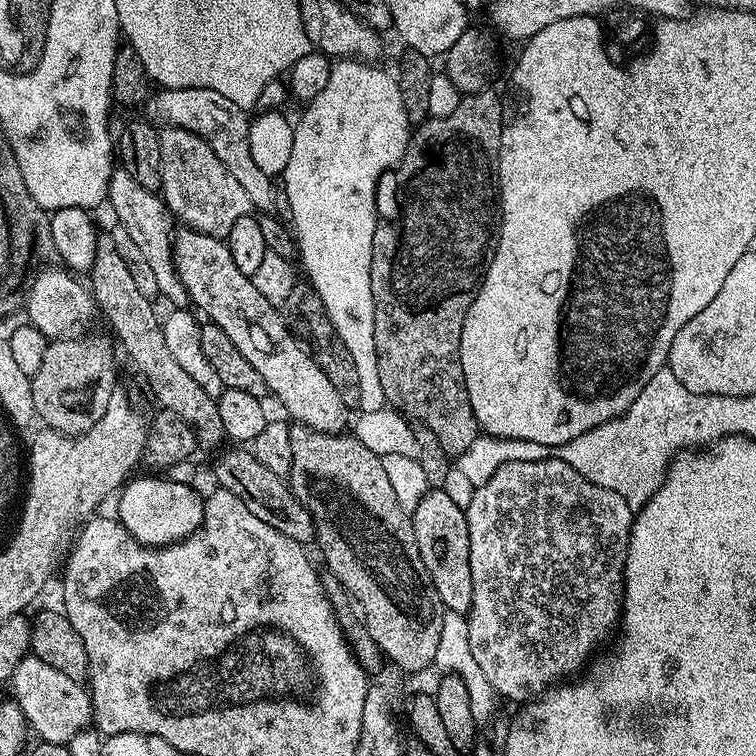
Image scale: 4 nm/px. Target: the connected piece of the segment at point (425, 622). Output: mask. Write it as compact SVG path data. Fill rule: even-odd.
M297 423L290 427L290 454L292 468L286 479L292 495L308 509L311 523L316 523L316 544L324 555L324 564L332 571L333 578L356 599L359 615L370 638L374 638L381 653L387 659L389 656L402 671L431 669L446 609L418 554L409 513L398 506L398 498L394 498L394 490L386 479L386 470L382 470L380 457L368 450L354 434L314 432Z

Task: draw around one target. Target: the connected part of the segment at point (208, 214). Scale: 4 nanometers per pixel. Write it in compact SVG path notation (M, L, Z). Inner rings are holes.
M168 126L160 132L162 146L162 182L159 191L168 211L183 227L224 240L230 234L230 226L238 218L253 211L253 197L234 178L224 171L218 154L198 135L179 126Z

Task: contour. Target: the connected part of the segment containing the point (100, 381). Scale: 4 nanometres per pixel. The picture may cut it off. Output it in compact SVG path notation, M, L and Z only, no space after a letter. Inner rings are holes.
M90 335L49 339L46 354L42 354L42 366L38 366L38 374L32 376L37 417L63 436L80 436L90 430L90 426L106 414L112 397L118 392L113 341L107 335Z

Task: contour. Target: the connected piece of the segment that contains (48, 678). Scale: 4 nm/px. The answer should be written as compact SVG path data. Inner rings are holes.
M27 655L13 670L10 677L12 684L11 699L22 710L24 719L31 731L40 735L46 744L67 745L79 731L87 729L93 723L92 698L89 689L81 681L46 666L34 655Z

